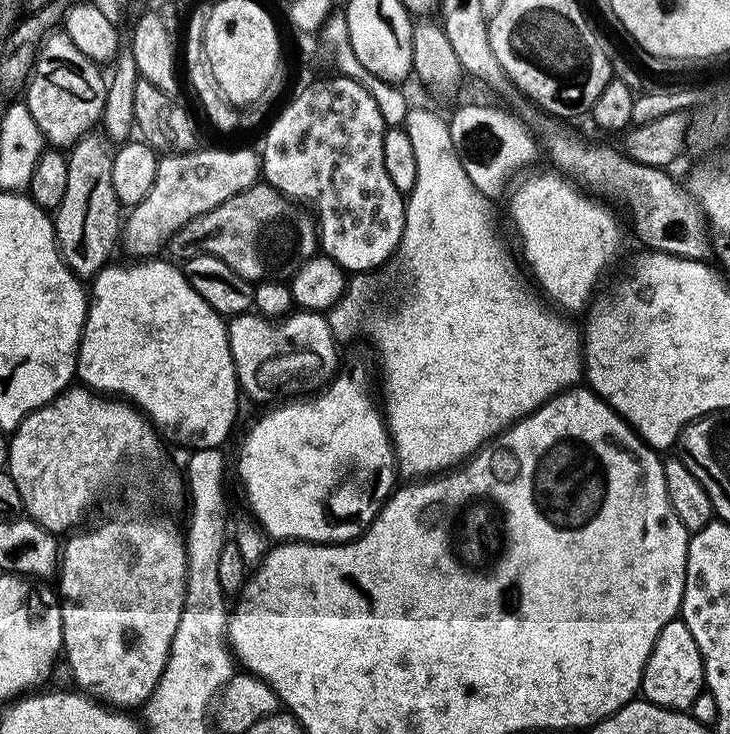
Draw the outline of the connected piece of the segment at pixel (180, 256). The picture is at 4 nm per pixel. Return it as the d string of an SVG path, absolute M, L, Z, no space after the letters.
M257 182L234 194L234 198L226 198L214 210L186 222L169 238L166 252L180 262L198 255L222 258L230 270L253 282L263 282L269 277L288 278L311 256L317 255L318 224L279 190Z

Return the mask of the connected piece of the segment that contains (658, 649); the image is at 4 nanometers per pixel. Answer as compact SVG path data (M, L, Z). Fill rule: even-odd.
M679 618L666 622L644 667L644 677L640 683L643 699L663 708L688 710L705 688L704 659L698 650L698 642L694 642L694 634L690 634L690 626Z

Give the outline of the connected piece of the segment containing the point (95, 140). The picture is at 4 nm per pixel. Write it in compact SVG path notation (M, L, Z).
M91 130L66 152L66 195L54 209L56 245L69 270L81 278L95 278L109 264L122 236L122 206L114 194L113 151L103 131Z

